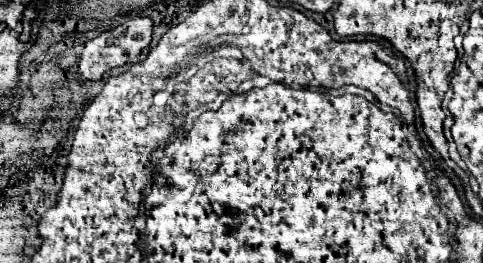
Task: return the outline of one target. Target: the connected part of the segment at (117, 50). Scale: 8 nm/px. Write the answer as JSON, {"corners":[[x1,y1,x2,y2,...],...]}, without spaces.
{"corners":[[132,18,108,32,102,32,100,36,86,42,82,56,80,56,80,74,88,80,102,80,104,74,110,72,112,68,136,62,140,52,150,44,150,38,152,38,152,20,150,18]]}

